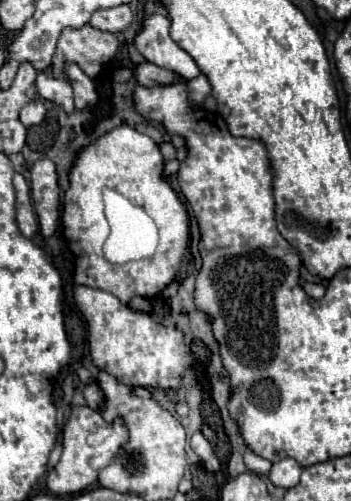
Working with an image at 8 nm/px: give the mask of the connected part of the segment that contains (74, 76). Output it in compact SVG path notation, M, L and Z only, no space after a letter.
M68 64L66 72L70 76L70 84L74 88L76 110L88 110L98 104L98 92L92 78L88 78L76 64Z

